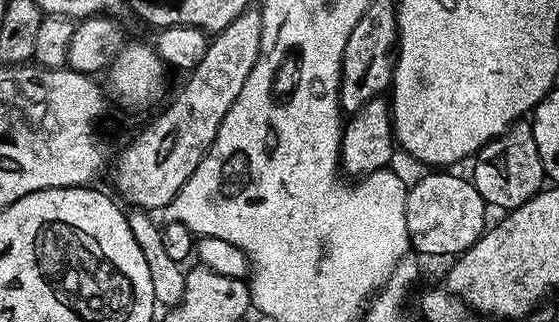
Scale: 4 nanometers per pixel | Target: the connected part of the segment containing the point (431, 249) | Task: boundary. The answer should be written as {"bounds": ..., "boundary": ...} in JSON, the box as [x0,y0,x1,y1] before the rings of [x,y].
{"bounds":[404,170,488,258],"boundary":[[[430,170],[427,176],[419,178],[415,184],[411,183],[406,189],[406,209],[404,218],[408,222],[408,238],[410,247],[419,257],[422,256],[450,256],[457,258],[467,252],[482,236],[488,227],[486,200],[476,190],[473,179],[457,176],[454,170]]]}

